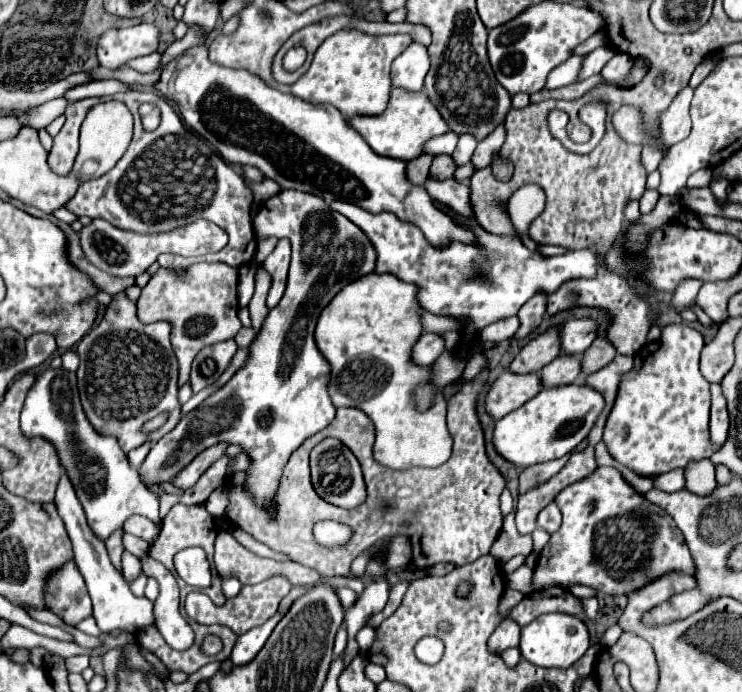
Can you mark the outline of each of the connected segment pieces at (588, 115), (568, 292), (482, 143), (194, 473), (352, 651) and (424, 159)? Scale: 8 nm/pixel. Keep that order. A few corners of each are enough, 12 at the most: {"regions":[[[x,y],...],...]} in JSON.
{"regions":[[[593,100],[579,112],[593,136],[583,146],[597,146],[605,136],[607,102]],[[617,274],[569,280],[547,300],[553,316],[573,306],[607,310],[619,354],[647,344],[649,304]],[[499,124],[487,140],[479,140],[473,154],[475,168],[491,164],[507,136],[505,124]],[[215,444],[201,452],[173,484],[183,490],[199,480],[229,444]],[[387,580],[365,586],[357,602],[345,610],[349,644],[345,666],[359,646],[355,634],[387,604]],[[431,154],[411,160],[407,178],[413,184],[423,186],[429,168]]]}

